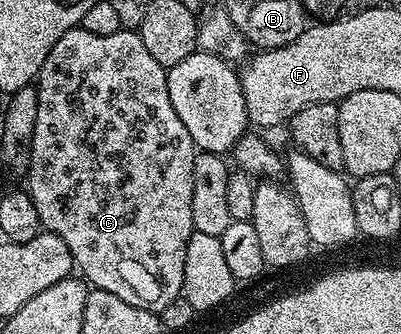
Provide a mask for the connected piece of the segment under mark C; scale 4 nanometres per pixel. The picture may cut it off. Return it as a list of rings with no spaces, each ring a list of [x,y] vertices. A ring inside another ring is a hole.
[[[78,28],[59,36],[55,48],[51,48],[51,52],[47,52],[47,60],[43,60],[43,68],[37,73],[35,85],[38,108],[35,112],[35,132],[31,136],[27,193],[35,204],[35,212],[39,212],[42,227],[67,244],[80,277],[90,287],[111,292],[111,296],[119,296],[119,300],[135,304],[135,308],[154,312],[167,308],[171,300],[182,297],[183,260],[187,260],[187,240],[191,240],[194,231],[191,220],[191,172],[195,147],[191,132],[183,128],[183,120],[179,120],[175,108],[171,108],[166,67],[161,66],[151,52],[147,52],[140,33],[123,28],[111,36],[95,36],[95,32]]]

